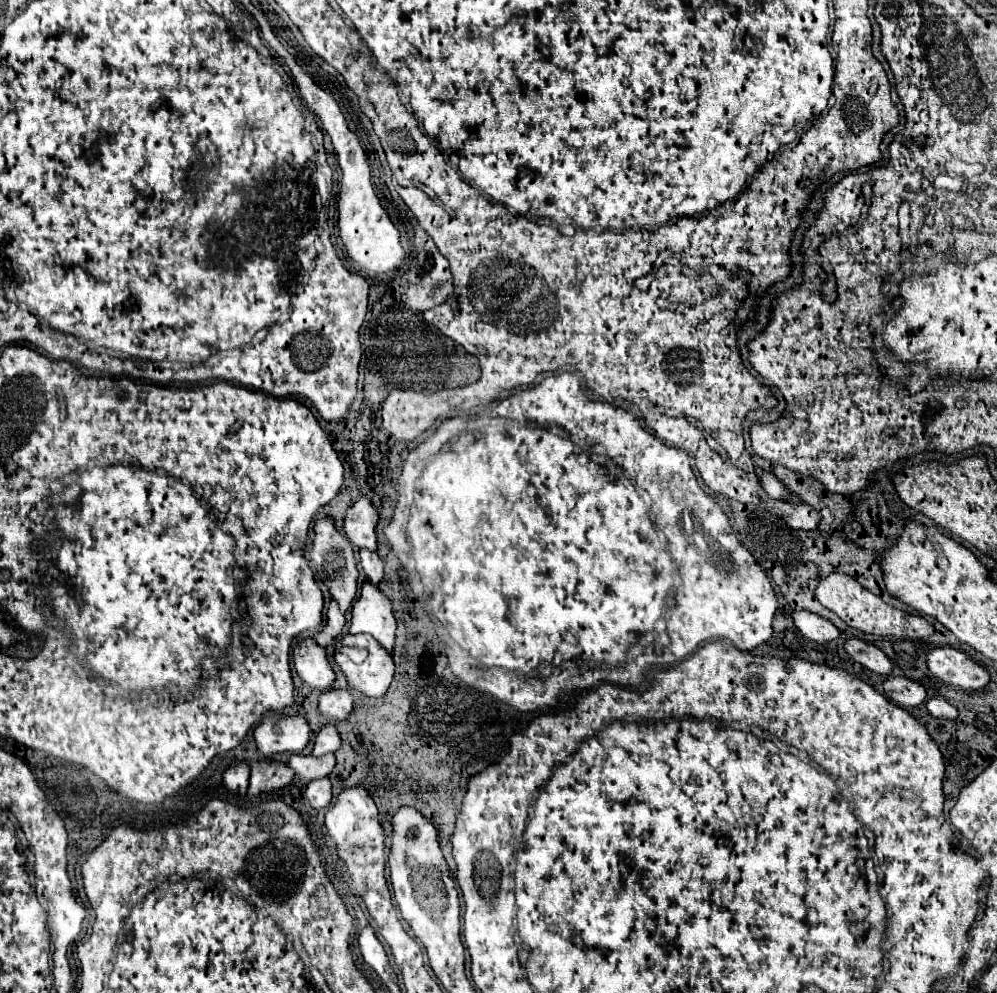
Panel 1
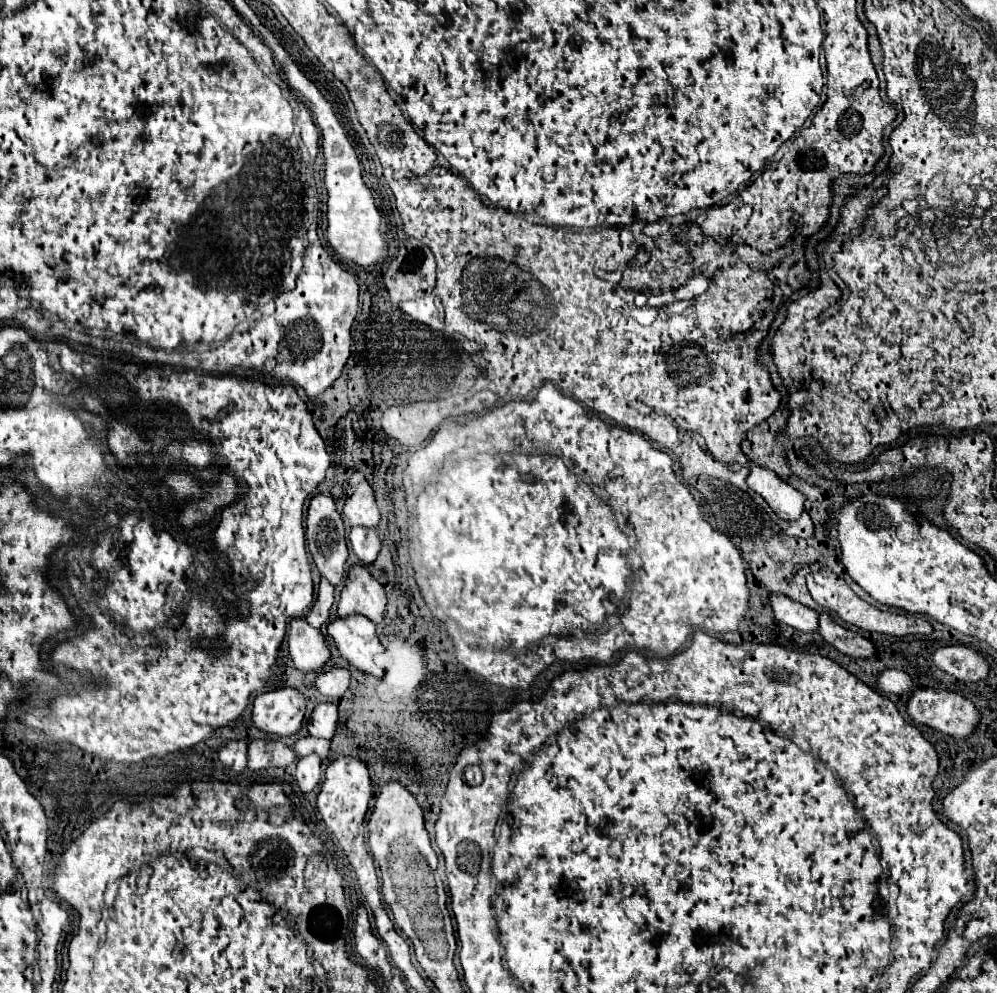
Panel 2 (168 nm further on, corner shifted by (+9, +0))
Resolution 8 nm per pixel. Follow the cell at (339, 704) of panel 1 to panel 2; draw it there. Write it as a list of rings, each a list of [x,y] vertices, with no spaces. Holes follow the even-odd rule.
[[[333,666],[325,672],[319,672],[315,686],[325,698],[341,698],[349,688],[349,670]]]

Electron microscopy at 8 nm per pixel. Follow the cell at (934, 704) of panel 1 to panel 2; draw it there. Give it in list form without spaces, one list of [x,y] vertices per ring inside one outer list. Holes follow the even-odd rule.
[[[915,688],[907,700],[907,714],[913,718],[913,722],[917,724],[923,724],[923,726],[929,726],[937,732],[943,732],[947,736],[953,736],[953,738],[969,738],[979,720],[981,720],[981,712],[979,708],[963,698],[961,694],[957,692],[951,692],[951,690],[943,690],[943,688]]]

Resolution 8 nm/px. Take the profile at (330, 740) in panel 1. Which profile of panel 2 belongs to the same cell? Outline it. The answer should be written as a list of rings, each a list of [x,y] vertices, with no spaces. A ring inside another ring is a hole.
[[[321,702],[317,704],[317,708],[313,710],[309,722],[307,722],[307,730],[311,736],[317,738],[331,738],[335,734],[335,726],[337,726],[337,704],[333,702]]]

